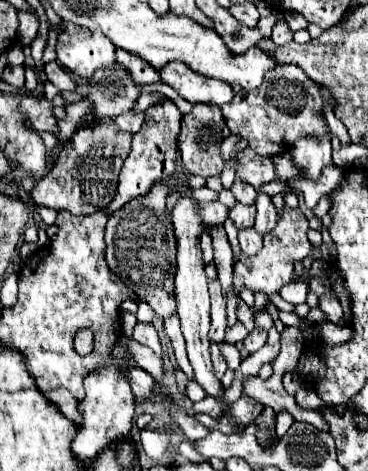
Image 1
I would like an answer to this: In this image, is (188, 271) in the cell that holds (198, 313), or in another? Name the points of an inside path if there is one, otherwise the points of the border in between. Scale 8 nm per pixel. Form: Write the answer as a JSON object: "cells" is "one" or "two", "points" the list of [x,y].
{"cells":"one","points":[[190,293]]}

